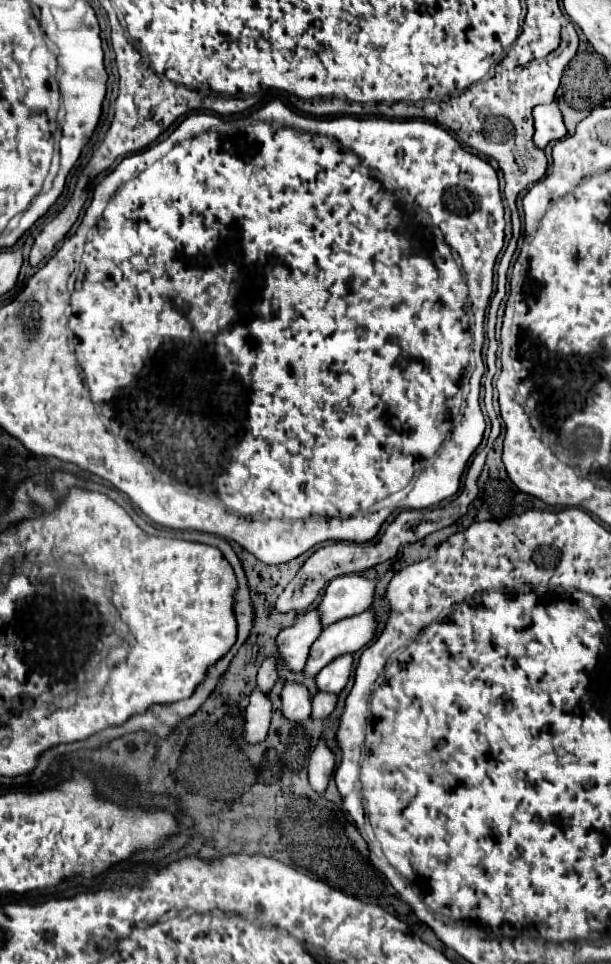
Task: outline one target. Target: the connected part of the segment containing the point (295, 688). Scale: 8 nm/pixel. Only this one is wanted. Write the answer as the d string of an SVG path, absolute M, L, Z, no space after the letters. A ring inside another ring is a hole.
M287 683L281 691L281 713L291 723L303 723L311 715L311 697L305 685Z

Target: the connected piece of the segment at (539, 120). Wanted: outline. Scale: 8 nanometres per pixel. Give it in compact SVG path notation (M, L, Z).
M557 103L537 105L533 109L533 121L535 121L533 143L537 149L545 149L547 143L565 137L565 133L567 133Z

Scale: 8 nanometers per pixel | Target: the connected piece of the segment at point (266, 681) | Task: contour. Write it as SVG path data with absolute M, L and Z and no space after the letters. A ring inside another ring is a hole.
M265 659L259 667L259 673L257 673L257 687L263 689L263 693L269 693L271 687L275 685L277 681L277 671L275 671L275 659Z

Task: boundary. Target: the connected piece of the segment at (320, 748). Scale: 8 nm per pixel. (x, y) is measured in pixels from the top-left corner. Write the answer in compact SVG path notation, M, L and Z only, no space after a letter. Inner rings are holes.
M319 741L309 759L309 785L315 793L319 795L325 793L327 783L333 775L333 767L335 767L335 755L327 749L323 741Z

